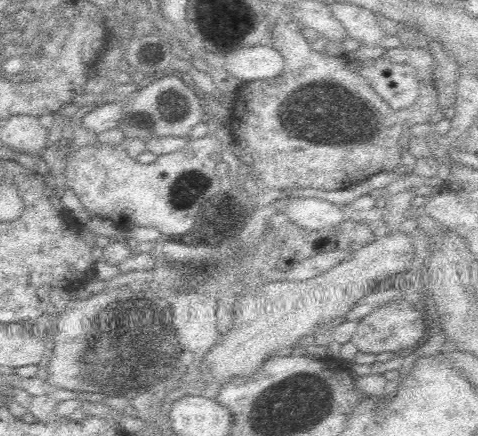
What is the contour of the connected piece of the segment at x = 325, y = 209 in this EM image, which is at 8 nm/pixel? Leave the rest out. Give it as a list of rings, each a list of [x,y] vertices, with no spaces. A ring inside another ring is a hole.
[[[281,198],[275,204],[282,214],[294,218],[294,222],[302,228],[324,228],[330,226],[332,222],[338,224],[342,222],[342,212],[338,206],[332,208],[330,212],[330,202],[326,200],[316,200],[316,198]]]

